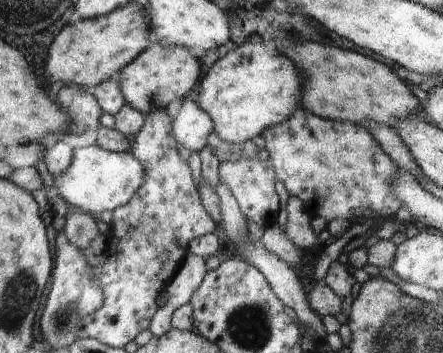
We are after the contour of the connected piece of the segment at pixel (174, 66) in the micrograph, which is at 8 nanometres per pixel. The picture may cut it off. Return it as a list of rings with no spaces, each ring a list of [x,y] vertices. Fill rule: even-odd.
[[[158,41],[139,54],[130,65],[116,76],[121,84],[125,102],[144,116],[154,109],[165,109],[174,98],[186,96],[200,78],[200,62],[188,47],[164,46]]]

